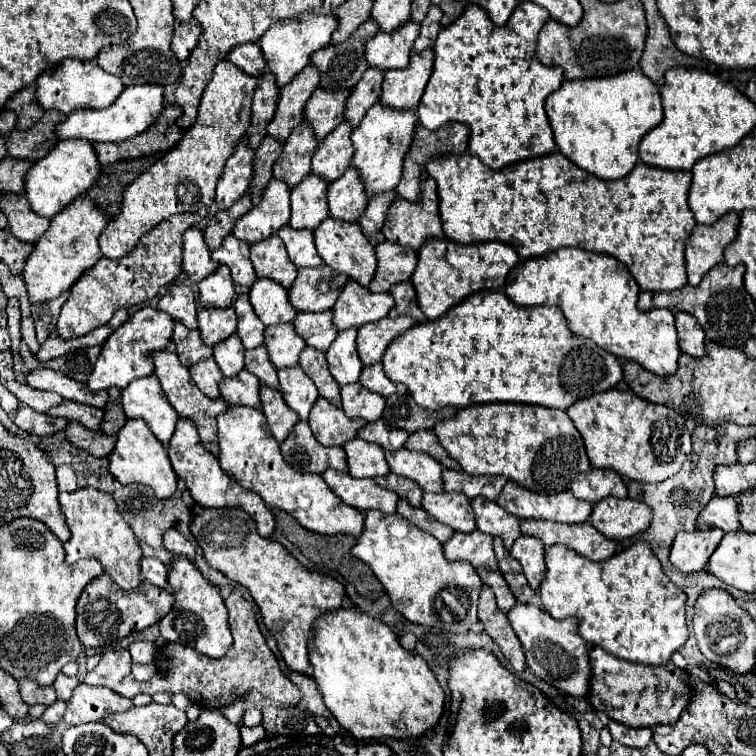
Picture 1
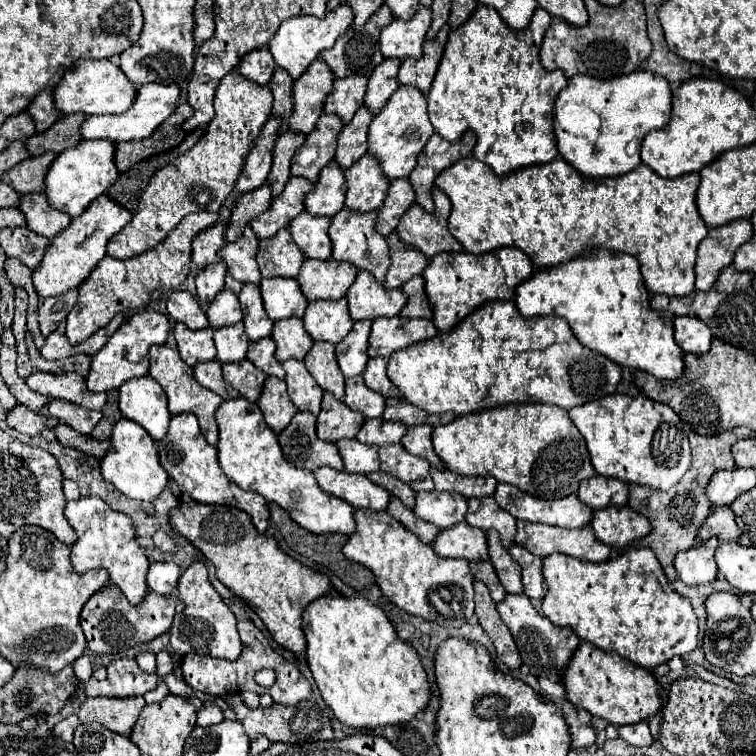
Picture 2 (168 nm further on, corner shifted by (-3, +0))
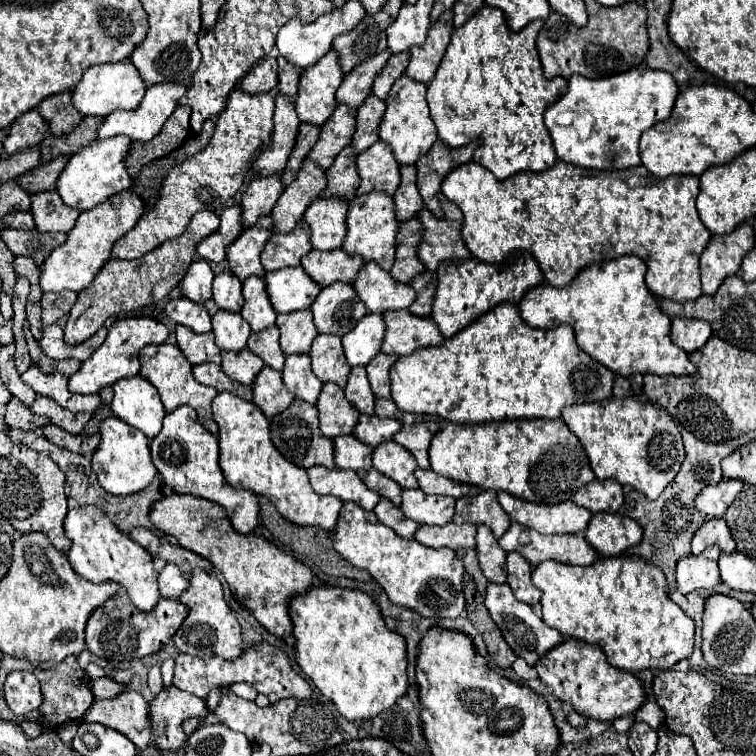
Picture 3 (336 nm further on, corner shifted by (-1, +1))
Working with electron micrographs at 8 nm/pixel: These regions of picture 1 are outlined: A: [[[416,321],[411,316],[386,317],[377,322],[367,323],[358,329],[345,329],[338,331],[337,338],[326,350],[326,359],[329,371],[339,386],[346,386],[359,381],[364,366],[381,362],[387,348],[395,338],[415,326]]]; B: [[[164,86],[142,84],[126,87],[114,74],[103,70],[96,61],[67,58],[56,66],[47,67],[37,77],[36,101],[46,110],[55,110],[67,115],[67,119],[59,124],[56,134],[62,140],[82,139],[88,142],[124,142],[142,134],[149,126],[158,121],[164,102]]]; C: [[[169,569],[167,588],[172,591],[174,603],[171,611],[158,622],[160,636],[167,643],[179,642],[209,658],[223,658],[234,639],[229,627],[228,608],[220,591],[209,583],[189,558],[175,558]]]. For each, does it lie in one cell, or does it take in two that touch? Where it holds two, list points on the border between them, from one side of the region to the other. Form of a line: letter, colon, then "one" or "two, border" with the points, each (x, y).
A: two, border (358, 329), (355, 345), (358, 358), (364, 365)
B: two, border (126, 87), (107, 107), (75, 109), (67, 115)
C: one

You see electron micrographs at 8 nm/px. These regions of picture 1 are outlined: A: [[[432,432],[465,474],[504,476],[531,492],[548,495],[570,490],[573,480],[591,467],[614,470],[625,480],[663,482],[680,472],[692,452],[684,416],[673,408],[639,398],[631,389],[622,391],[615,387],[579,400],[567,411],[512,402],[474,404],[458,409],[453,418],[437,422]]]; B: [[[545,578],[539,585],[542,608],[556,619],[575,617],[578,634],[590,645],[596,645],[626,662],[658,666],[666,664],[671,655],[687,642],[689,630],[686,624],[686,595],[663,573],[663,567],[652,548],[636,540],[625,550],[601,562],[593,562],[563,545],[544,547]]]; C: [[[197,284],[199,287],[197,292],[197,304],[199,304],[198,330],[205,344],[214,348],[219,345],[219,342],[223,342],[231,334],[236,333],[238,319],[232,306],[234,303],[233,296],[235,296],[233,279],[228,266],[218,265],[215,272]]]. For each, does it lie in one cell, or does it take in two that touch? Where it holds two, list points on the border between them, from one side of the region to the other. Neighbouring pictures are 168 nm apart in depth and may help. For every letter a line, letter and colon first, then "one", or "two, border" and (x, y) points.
A: two, border (566, 411), (566, 415), (580, 434), (585, 453), (592, 466)
B: one
C: two, border (231, 306), (215, 307), (199, 308)

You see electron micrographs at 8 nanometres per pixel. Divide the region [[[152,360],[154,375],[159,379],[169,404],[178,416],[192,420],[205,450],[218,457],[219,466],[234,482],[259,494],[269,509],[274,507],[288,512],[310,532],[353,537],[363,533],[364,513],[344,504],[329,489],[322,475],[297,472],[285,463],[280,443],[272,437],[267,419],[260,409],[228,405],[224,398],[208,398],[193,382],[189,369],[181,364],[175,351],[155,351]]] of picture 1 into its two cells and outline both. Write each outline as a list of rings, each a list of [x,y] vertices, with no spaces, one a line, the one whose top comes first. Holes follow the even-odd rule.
[[[166,349],[155,351],[152,354],[152,360],[154,375],[159,379],[164,396],[169,404],[173,406],[178,416],[192,420],[196,426],[196,430],[198,430],[200,442],[203,444],[205,450],[209,451],[211,455],[218,457],[218,422],[216,418],[227,410],[228,403],[224,398],[212,399],[203,394],[195,382],[193,382],[193,379],[191,379],[189,369],[179,361],[175,351]]]
[[[228,405],[227,410],[219,414],[216,420],[218,422],[219,466],[221,466],[223,472],[227,473],[227,476],[243,486],[245,490],[259,494],[269,509],[274,507],[288,512],[303,528],[316,534],[348,534],[359,537],[359,534],[363,533],[364,513],[344,504],[329,489],[322,475],[297,472],[292,466],[285,463],[280,443],[275,440],[275,437],[272,437],[267,419],[260,409],[251,408],[250,406]]]

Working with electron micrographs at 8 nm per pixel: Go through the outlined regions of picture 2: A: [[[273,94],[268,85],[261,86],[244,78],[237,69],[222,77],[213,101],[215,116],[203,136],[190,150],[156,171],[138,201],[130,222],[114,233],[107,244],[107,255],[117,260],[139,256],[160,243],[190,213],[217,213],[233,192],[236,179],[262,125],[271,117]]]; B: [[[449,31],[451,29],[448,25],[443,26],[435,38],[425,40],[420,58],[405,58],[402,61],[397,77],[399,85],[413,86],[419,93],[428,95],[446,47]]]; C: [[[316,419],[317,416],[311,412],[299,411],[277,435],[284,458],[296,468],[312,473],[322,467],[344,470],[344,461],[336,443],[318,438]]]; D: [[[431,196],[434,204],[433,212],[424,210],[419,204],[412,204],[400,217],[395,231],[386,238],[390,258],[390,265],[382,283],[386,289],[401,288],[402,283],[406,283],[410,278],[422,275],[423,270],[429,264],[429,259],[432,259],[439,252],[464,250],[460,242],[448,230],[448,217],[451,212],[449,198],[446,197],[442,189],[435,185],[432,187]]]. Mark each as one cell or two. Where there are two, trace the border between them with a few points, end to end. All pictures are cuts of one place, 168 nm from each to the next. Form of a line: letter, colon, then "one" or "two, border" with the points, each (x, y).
A: one
B: one
C: one
D: two, border (396, 231), (397, 235), (404, 242), (413, 245), (428, 259)

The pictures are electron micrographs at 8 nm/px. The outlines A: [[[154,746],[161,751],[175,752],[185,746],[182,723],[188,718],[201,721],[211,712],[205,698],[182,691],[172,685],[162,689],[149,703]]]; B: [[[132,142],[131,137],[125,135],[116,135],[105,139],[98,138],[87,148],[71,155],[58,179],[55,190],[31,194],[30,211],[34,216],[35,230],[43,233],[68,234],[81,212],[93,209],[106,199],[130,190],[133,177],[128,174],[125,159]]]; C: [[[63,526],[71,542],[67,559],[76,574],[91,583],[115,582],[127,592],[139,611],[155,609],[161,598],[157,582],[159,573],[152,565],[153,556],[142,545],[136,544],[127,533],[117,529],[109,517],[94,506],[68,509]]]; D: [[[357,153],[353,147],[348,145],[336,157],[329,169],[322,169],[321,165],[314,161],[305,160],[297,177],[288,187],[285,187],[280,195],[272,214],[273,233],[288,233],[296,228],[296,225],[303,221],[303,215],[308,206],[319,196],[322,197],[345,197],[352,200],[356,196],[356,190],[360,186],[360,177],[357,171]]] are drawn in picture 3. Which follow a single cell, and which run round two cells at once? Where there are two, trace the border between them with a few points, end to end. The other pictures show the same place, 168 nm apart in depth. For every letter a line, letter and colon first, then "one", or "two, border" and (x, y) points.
A: one
B: two, border (54, 190), (69, 206), (81, 211)
C: one
D: two, border (325, 170), (327, 185), (321, 195)

